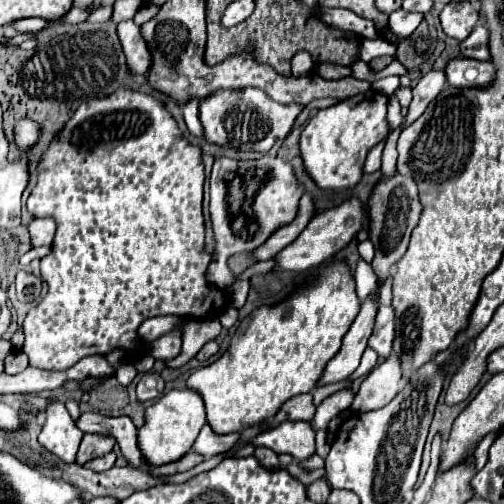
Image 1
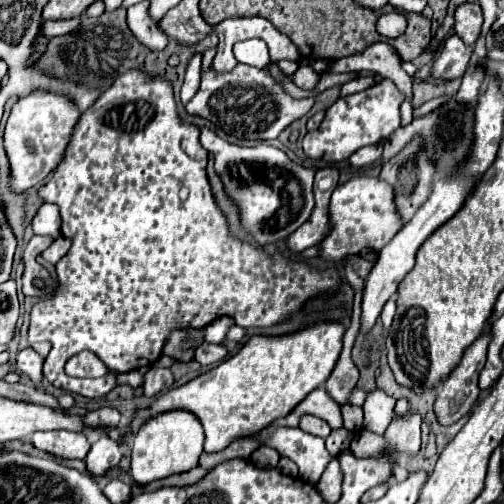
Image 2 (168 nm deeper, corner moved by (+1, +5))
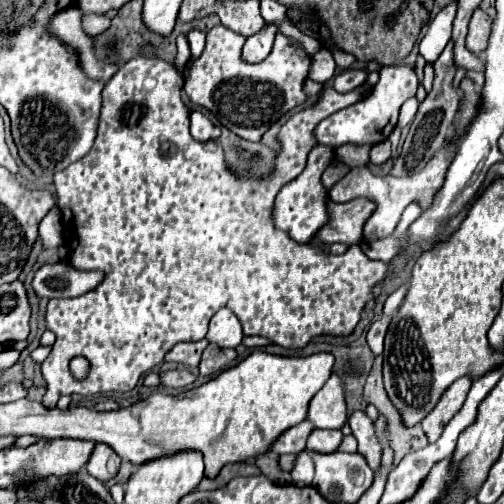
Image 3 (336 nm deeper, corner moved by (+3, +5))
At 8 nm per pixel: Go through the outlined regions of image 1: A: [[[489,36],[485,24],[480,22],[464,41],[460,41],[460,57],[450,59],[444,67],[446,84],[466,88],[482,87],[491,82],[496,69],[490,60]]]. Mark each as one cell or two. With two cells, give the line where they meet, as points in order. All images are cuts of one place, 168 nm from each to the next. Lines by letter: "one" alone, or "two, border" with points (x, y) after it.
A: two, border (460, 56), (475, 58), (489, 60)

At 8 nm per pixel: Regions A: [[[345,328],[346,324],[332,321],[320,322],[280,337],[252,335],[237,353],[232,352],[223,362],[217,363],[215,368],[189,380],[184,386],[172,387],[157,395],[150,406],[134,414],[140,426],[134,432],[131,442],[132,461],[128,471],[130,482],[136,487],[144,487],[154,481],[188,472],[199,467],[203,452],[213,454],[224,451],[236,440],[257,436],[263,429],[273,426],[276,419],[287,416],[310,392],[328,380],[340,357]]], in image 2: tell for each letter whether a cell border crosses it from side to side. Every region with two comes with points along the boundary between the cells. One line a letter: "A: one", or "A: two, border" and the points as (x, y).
A: two, border (140, 425), (158, 413), (182, 408), (191, 412), (202, 426), (204, 451)

